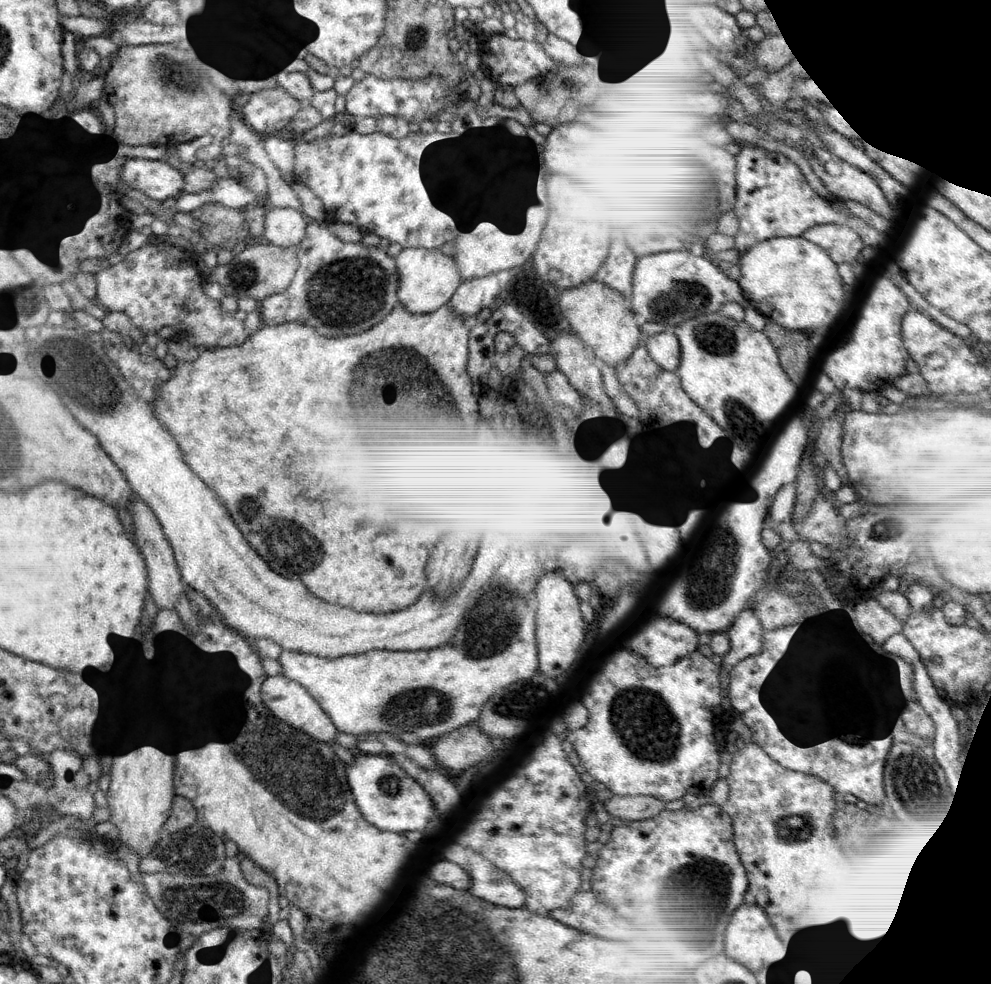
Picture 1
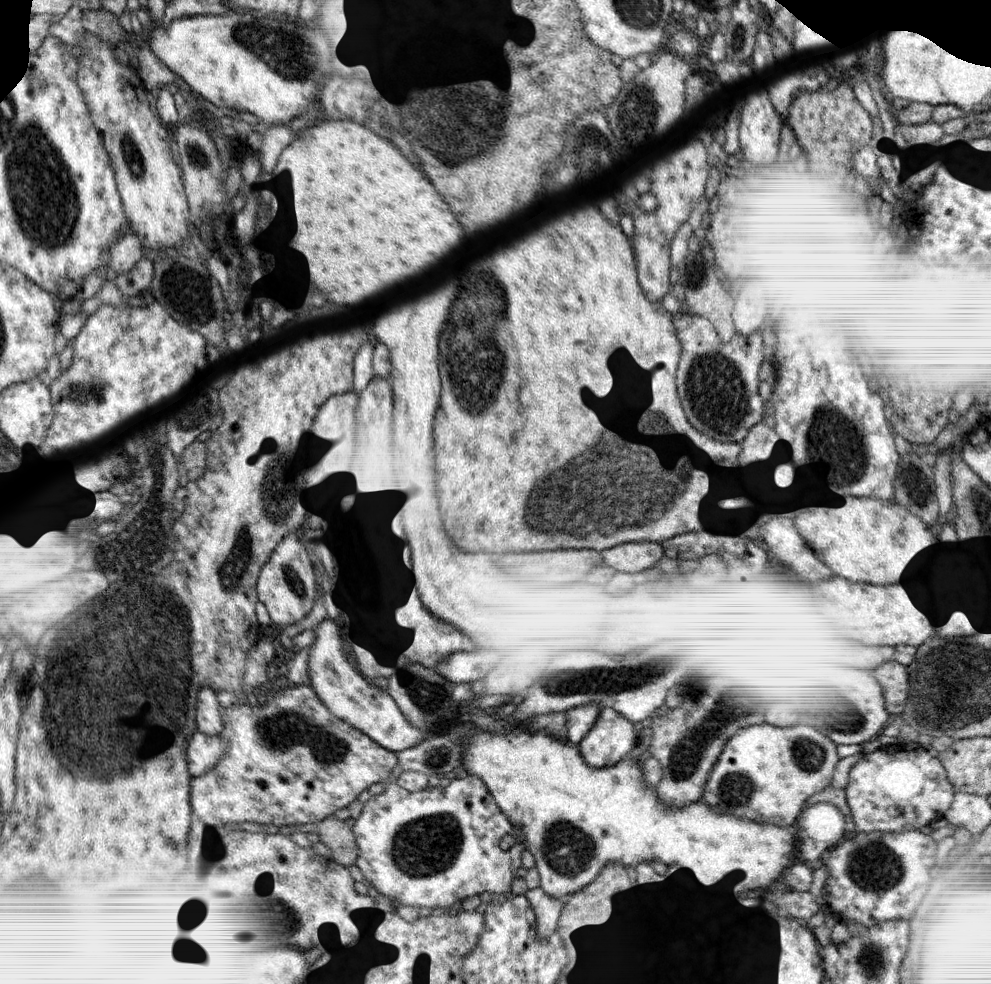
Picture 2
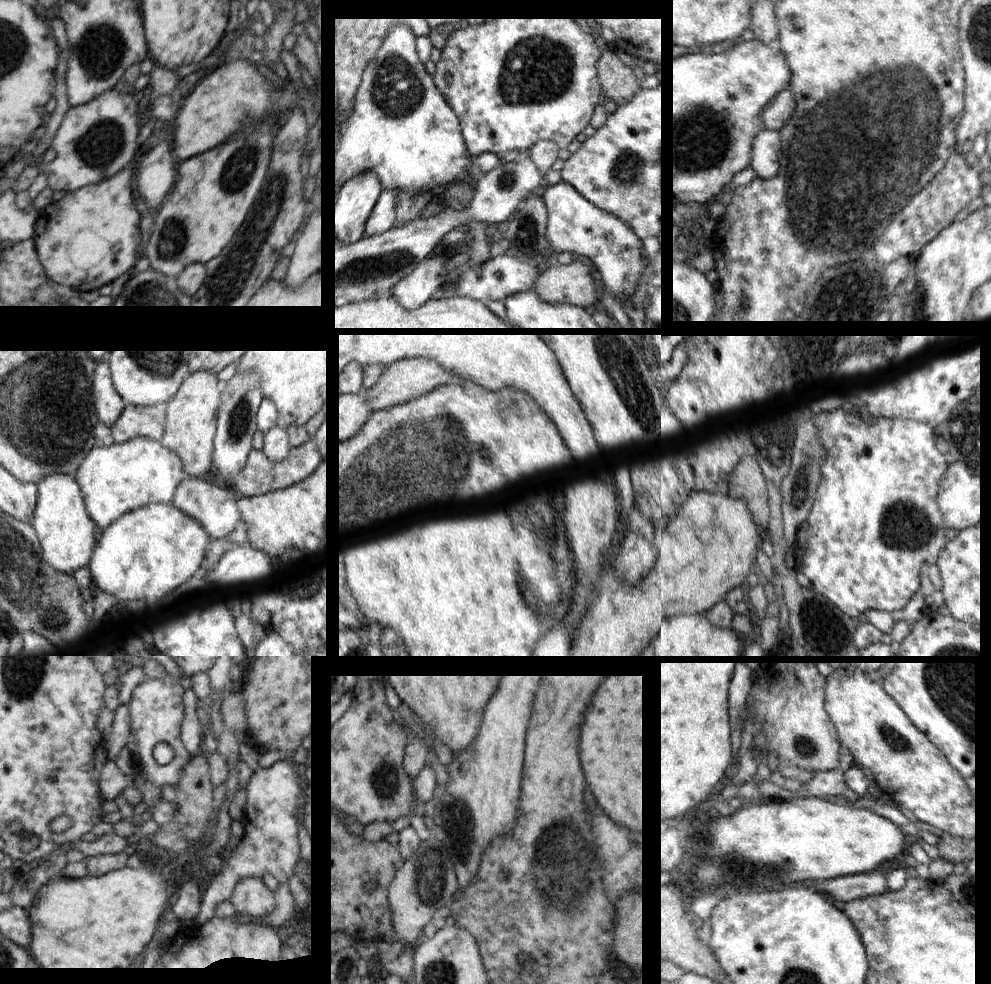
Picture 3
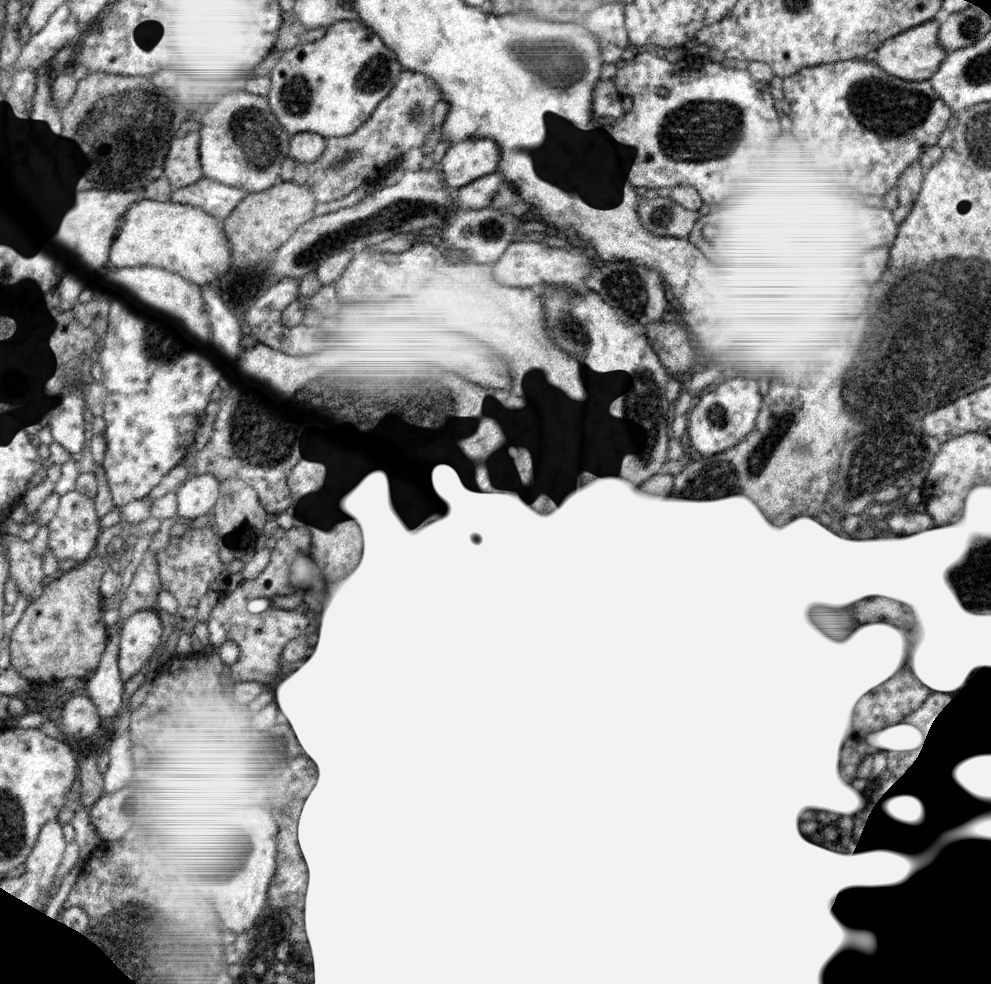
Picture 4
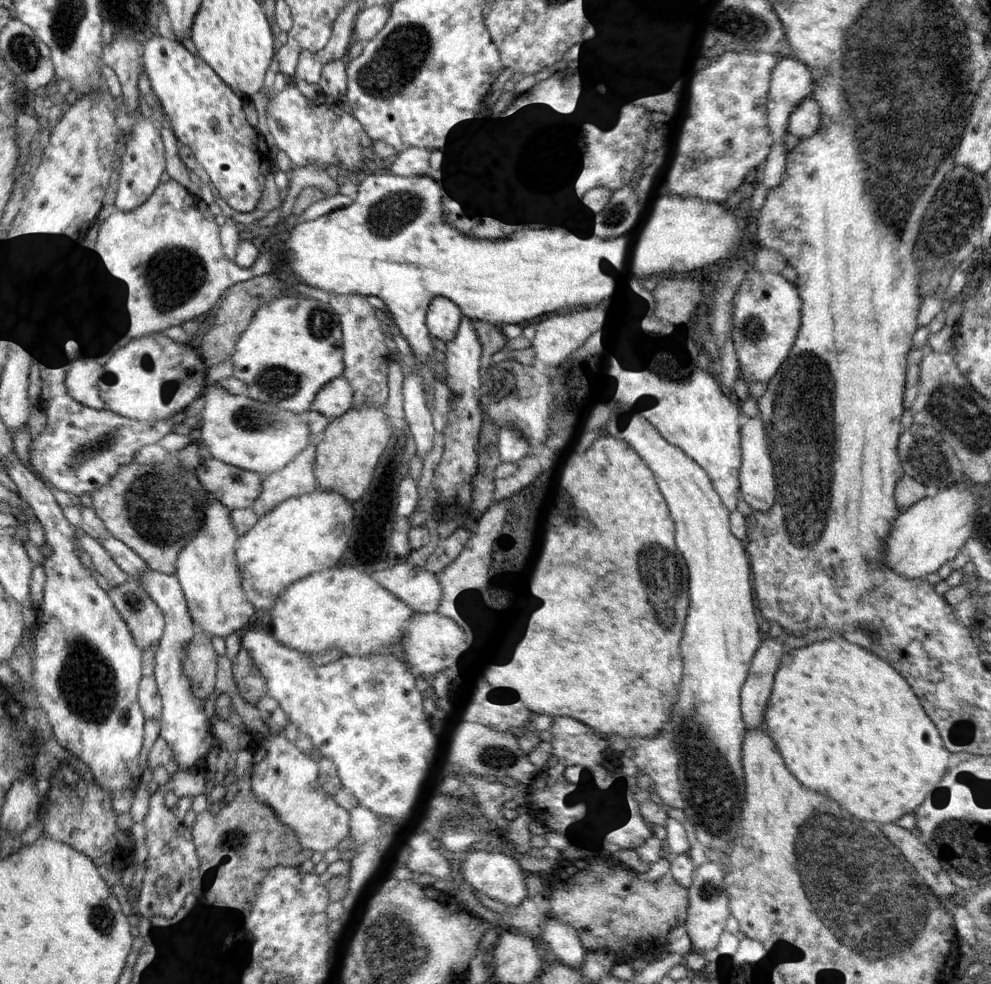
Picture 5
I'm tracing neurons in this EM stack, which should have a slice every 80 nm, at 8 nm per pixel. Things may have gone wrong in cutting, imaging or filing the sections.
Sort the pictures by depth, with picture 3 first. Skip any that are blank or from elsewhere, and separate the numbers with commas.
3, 2, 4, 1, 5

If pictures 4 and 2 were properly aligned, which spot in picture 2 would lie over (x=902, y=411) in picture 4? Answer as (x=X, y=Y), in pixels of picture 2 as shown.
(x=124, y=588)

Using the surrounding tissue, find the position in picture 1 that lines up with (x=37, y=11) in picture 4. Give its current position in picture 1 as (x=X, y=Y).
(x=801, y=116)

